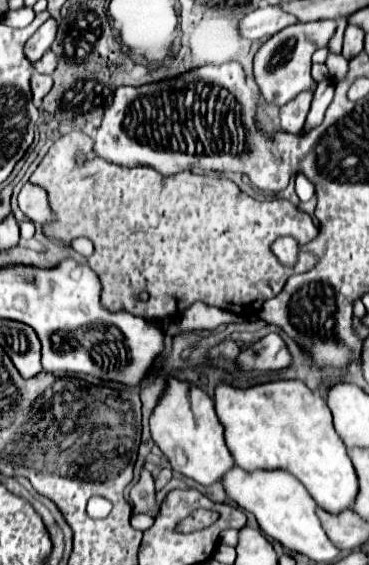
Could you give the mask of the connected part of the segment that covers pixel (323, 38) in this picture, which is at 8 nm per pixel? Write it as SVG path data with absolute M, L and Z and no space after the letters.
M317 21L317 23L297 23L285 27L275 33L255 55L255 81L265 97L265 101L273 101L281 105L281 101L291 101L303 91L315 91L316 83L311 79L311 55L327 47L331 37L335 35L335 21Z

